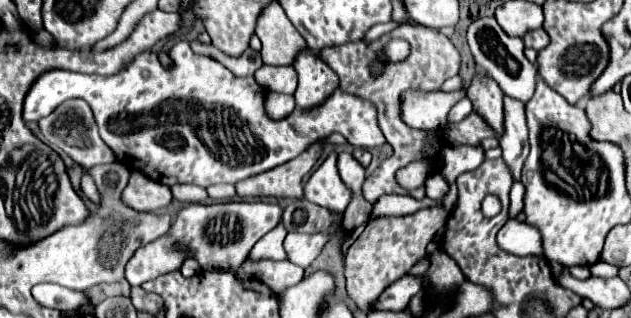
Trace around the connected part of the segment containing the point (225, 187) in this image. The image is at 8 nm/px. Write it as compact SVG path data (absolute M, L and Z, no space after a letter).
M218 184L218 186L210 186L206 188L208 196L210 198L234 198L236 192L234 192L234 186L232 184Z

